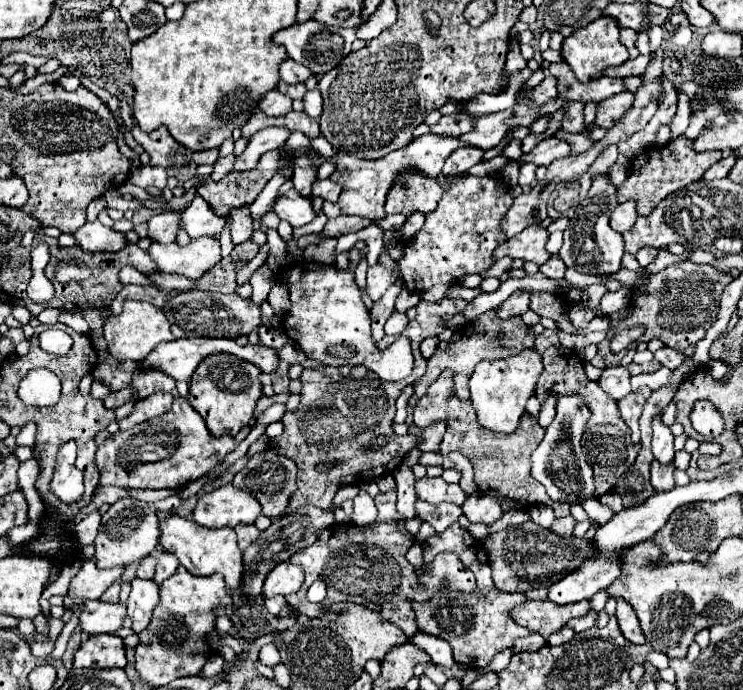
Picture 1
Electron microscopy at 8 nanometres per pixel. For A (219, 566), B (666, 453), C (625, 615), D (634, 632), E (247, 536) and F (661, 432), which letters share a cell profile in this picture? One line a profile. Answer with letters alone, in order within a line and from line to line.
A
B F
C D
E

